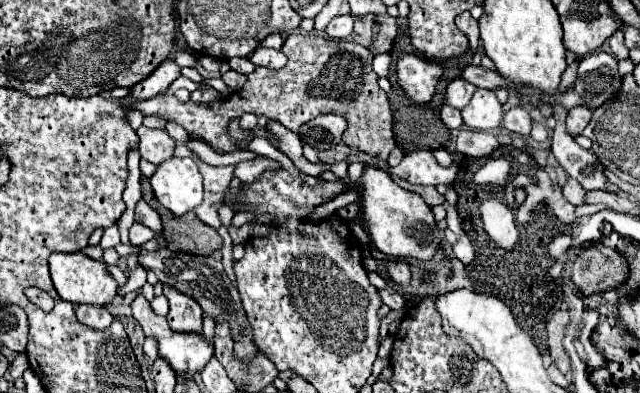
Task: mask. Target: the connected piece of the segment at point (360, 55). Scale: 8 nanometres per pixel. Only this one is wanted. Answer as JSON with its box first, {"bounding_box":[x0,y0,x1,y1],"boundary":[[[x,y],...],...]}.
{"bounding_box":[130,33,396,161],"boundary":[[[314,33],[288,35],[282,51],[288,57],[286,67],[280,71],[256,67],[248,75],[246,85],[234,91],[230,99],[200,105],[191,100],[182,102],[174,95],[156,95],[152,99],[132,103],[130,107],[142,115],[155,114],[166,120],[178,121],[191,136],[203,140],[220,153],[240,151],[238,141],[228,135],[228,123],[232,119],[240,119],[244,113],[264,115],[266,119],[278,121],[294,133],[298,133],[308,119],[314,119],[322,113],[340,113],[348,119],[348,129],[342,135],[342,143],[356,151],[368,153],[378,161],[386,161],[388,153],[396,147],[396,141],[392,133],[390,103],[386,93],[378,87],[378,75],[372,71],[372,53],[358,43],[332,41]]]}

